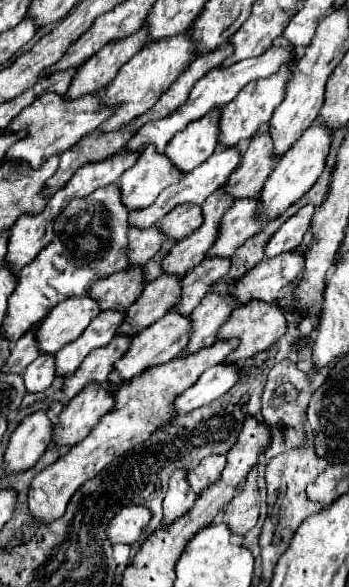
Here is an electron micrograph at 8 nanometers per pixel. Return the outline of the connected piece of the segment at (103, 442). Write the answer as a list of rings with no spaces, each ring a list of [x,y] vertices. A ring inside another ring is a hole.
[[[219,340],[209,348],[201,348],[201,352],[179,356],[161,366],[147,368],[145,372],[141,372],[141,376],[129,380],[129,386],[125,384],[123,388],[119,388],[119,392],[115,394],[115,402],[117,402],[115,410],[105,414],[85,440],[75,444],[65,456],[61,456],[55,464],[41,470],[33,478],[29,488],[31,514],[43,522],[47,520],[51,522],[59,518],[65,512],[67,502],[71,500],[71,496],[81,484],[97,476],[111,460],[115,460],[129,448],[135,448],[137,444],[145,442],[157,428],[169,424],[169,420],[175,414],[173,402],[177,400],[177,396],[185,392],[185,388],[191,388],[207,368],[223,362],[237,346],[239,340]]]

